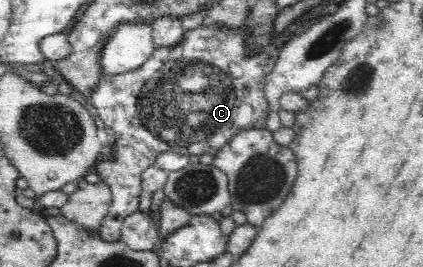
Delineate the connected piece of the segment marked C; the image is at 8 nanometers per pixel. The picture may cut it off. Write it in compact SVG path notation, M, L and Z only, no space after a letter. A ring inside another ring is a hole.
M199 25L186 31L178 44L155 49L140 68L98 80L90 100L106 128L112 128L115 134L115 144L112 147L114 160L99 163L93 169L112 192L108 215L98 230L105 242L110 244L120 240L123 220L140 210L142 174L146 168L156 165L158 154L175 152L189 157L215 155L242 129L266 128L268 112L271 111L265 93L266 77L272 72L282 47L278 48L270 42L259 53L250 55L244 45L248 34L250 31L244 28Z

